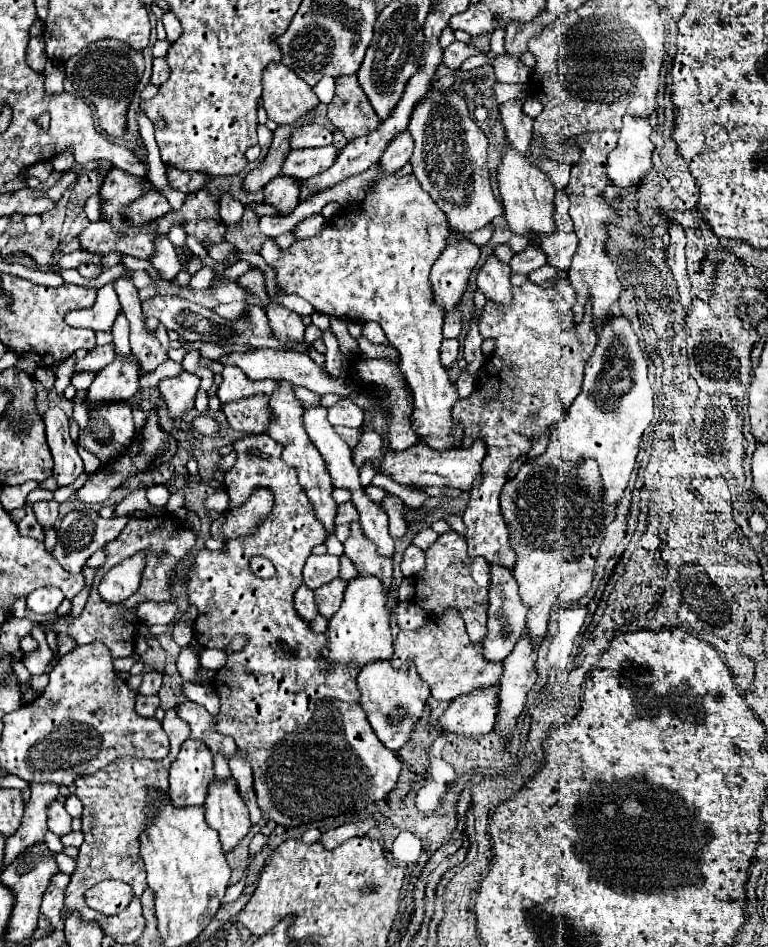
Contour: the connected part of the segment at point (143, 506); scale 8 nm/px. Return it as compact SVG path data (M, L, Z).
M137 489L133 493L129 493L117 507L115 507L115 513L113 517L127 517L129 513L133 511L145 511L147 515L165 515L167 509L157 509L157 507L151 507L147 497L145 497L145 489Z

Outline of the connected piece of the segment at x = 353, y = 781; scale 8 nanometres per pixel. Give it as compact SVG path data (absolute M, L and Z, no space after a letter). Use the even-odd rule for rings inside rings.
M243 435L233 443L233 451L237 461L223 479L227 483L229 509L241 507L251 493L261 487L273 491L275 505L255 533L241 539L229 539L221 551L199 551L189 565L187 575L177 575L179 581L185 581L189 605L197 609L193 633L203 647L225 651L237 633L243 633L249 639L241 653L227 651L227 663L211 681L221 701L221 711L215 715L215 729L217 733L231 735L239 751L247 755L253 767L257 805L261 807L265 821L299 827L325 817L361 811L395 789L401 761L375 737L365 713L359 709L359 689L355 685L357 673L351 673L351 669L327 669L327 673L323 673L323 669L319 669L319 649L325 645L325 637L313 633L293 611L293 573L297 577L311 555L311 549L323 543L323 525L315 521L311 503L295 477L295 469L281 459L283 447L277 441L269 435ZM247 449L255 449L267 457L249 457ZM255 555L263 555L275 565L277 573L271 579L261 579L251 571L249 559Z

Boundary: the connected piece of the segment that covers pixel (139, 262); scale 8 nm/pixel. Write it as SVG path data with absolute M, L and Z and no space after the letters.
M125 255L123 263L130 270L146 271L148 275L154 280L162 279L162 277L158 274L158 272L152 267L152 265L147 260L139 259L138 257L133 257L131 255Z

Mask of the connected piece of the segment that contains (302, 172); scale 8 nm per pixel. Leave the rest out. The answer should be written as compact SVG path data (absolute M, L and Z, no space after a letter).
M333 145L319 149L293 149L281 167L281 173L295 179L309 179L323 171L327 171L337 157L337 149Z

